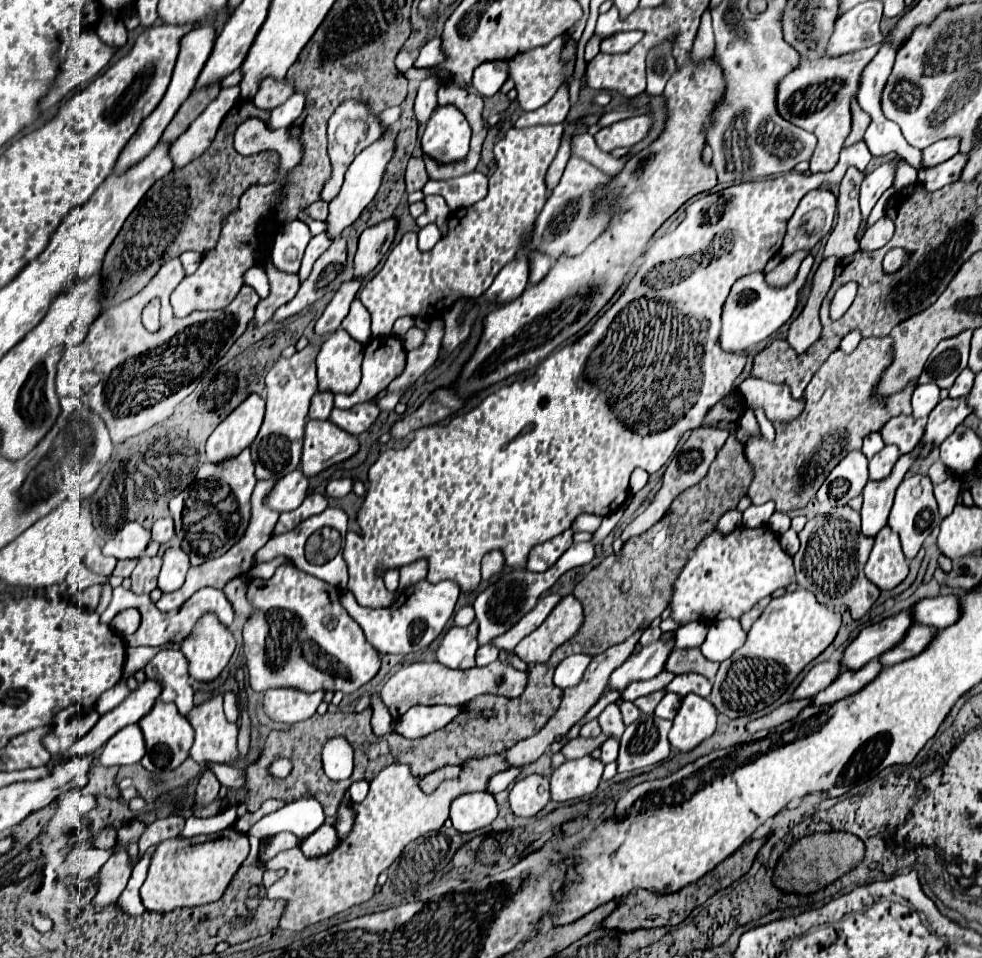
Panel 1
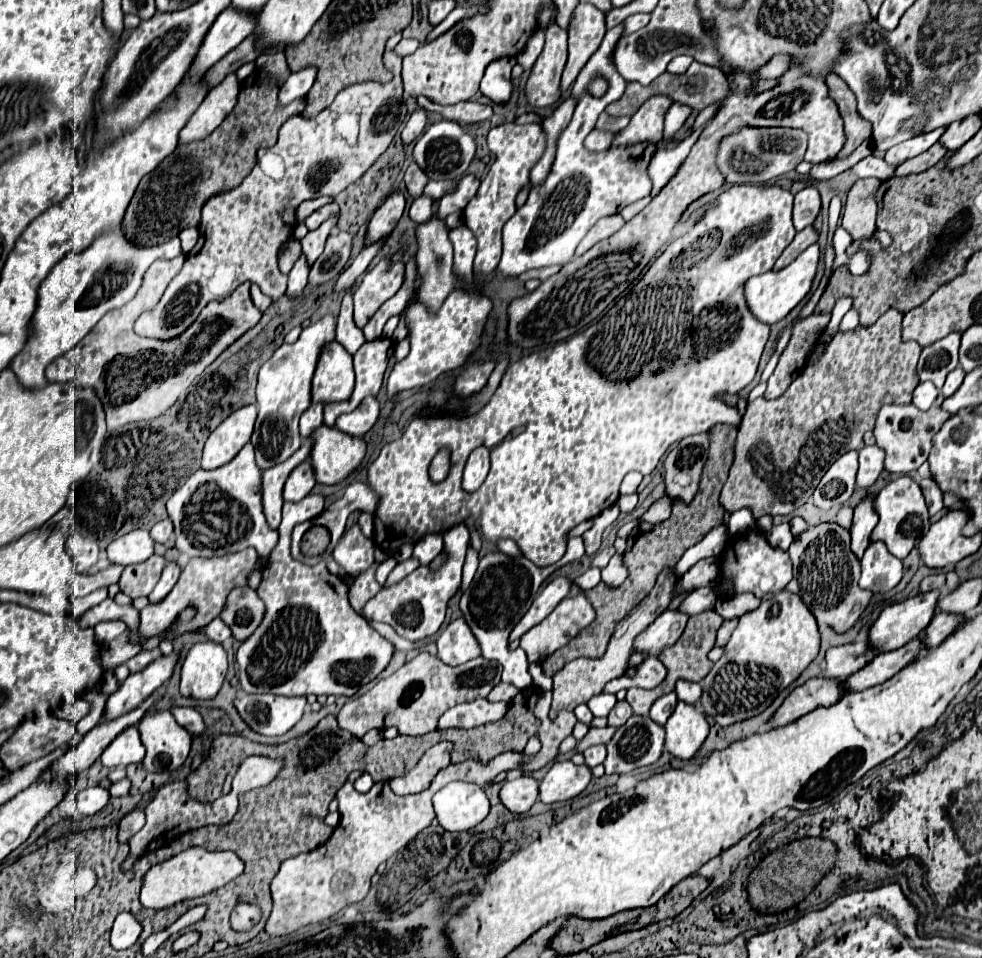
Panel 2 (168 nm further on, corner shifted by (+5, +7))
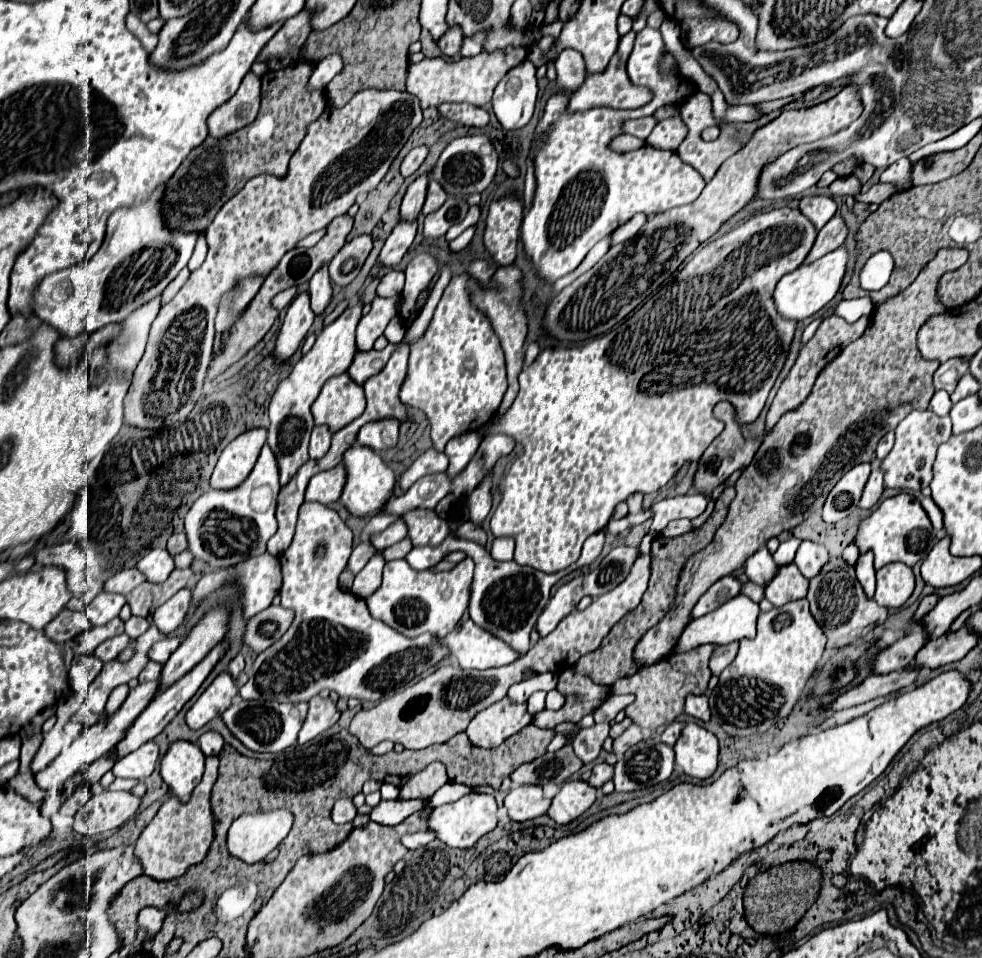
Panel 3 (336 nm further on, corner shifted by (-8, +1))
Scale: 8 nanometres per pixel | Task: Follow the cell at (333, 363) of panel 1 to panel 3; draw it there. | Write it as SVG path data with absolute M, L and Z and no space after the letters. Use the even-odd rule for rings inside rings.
M347 372L327 380L311 408L315 424L327 424L331 432L337 432L351 420L359 418L363 410L365 410L363 386L353 382Z

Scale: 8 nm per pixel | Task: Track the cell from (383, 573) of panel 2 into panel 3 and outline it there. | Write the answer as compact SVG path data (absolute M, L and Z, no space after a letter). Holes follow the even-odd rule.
M377 550L373 554L373 558L367 562L367 566L355 576L355 582L351 586L351 592L355 596L361 596L361 598L371 596L381 586L384 566L385 558L383 558L383 550Z

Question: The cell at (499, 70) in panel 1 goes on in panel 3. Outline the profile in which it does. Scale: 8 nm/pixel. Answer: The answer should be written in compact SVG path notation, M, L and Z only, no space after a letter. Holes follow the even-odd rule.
M525 60L517 68L511 68L495 88L493 110L501 126L507 130L523 128L533 116L535 98L535 64L531 60Z

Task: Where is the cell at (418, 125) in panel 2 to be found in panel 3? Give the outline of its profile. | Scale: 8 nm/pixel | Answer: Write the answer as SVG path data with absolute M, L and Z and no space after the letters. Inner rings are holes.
M415 146L407 156L405 156L405 160L401 162L401 174L407 178L407 176L411 176L419 166L421 166L421 162L425 160L425 156L427 156L427 152L429 152L429 146Z

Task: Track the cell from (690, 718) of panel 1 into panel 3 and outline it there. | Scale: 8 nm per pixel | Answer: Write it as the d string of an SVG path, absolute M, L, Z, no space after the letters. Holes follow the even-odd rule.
M689 722L683 728L673 750L675 750L675 762L683 768L685 774L693 778L705 780L717 768L719 740L713 732L705 730L695 722Z

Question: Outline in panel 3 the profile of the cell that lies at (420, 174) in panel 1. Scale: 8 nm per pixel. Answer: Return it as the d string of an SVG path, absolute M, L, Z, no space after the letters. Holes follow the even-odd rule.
M429 180L429 188L427 188L427 198L425 198L425 206L423 206L423 214L429 214L433 210L437 210L443 202L447 200L447 192L437 184L437 180Z

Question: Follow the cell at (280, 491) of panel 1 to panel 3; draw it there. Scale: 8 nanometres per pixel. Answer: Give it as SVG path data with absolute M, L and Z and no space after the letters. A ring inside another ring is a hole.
M337 464L335 468L319 472L311 478L307 492L305 492L305 500L319 502L319 504L331 504L339 500L343 484L345 484L345 468L343 464Z

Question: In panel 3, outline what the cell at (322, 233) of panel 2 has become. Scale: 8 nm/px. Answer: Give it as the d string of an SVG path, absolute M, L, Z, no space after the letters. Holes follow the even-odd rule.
M325 264L309 280L309 294L313 300L315 314L321 314L325 310L325 306L331 300L331 292L333 292L333 288L331 288L331 280L329 280L329 264Z

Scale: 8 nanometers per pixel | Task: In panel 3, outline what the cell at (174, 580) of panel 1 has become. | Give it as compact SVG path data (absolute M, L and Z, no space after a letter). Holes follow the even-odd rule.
M181 588L173 598L169 598L163 606L159 606L153 614L153 624L161 632L173 632L173 628L179 628L181 620L185 618L185 612L189 610L189 600L191 600L191 590Z

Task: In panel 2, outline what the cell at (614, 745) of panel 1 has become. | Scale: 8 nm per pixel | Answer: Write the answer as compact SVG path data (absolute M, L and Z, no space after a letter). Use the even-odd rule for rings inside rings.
M602 744L600 746L592 746L592 748L584 750L582 754L586 758L586 766L594 768L594 766L598 766L598 764L604 762L604 758L606 758L606 746L602 746Z

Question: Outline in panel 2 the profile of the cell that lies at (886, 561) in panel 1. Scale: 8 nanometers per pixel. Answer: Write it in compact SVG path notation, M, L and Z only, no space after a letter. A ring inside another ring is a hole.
M874 542L866 548L862 558L862 578L860 588L870 592L888 592L902 578L902 562L888 554L882 542Z

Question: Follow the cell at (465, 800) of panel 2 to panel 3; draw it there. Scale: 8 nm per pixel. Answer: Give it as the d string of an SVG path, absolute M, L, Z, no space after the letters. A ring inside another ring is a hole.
M471 792L463 798L459 798L457 802L437 806L433 810L433 816L429 822L431 822L429 828L437 834L437 838L441 838L451 848L471 848L481 836L485 836L487 832L491 832L497 826L497 802L491 794Z

